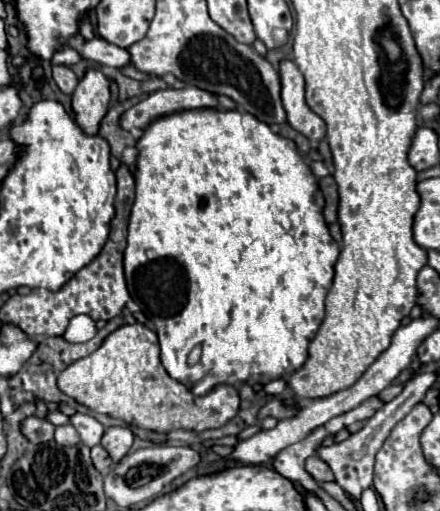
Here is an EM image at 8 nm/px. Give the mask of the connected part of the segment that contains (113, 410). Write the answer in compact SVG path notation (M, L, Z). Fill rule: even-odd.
M127 324L111 332L103 344L83 360L69 364L57 378L57 386L63 394L87 406L93 412L121 418L127 424L143 430L167 434L171 430L195 430L221 428L237 412L241 398L229 384L217 386L207 396L193 396L183 384L175 382L159 360L159 340L153 330L143 324ZM199 412L199 414L185 414Z

